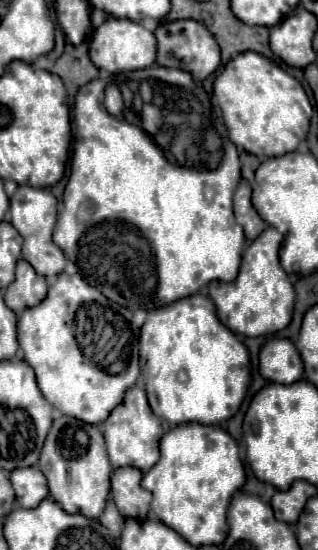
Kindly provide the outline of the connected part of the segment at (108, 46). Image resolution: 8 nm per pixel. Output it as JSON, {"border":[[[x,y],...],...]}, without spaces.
{"border":[[[108,17],[94,31],[94,37],[92,37],[92,43],[90,43],[90,59],[98,69],[106,69],[108,73],[146,69],[156,61],[156,37],[154,37],[152,31],[144,29],[136,21]]]}

